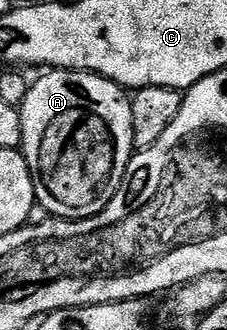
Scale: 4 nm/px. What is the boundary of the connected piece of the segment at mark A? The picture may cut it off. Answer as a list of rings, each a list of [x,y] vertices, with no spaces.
[[[55,69],[42,73],[45,74],[38,81],[34,80],[30,84],[27,95],[19,106],[21,126],[23,127],[20,152],[24,153],[25,162],[29,164],[29,170],[33,176],[37,205],[40,208],[45,208],[49,212],[46,214],[50,218],[82,221],[88,217],[93,217],[99,211],[103,211],[107,207],[107,203],[111,203],[114,195],[121,190],[121,186],[129,172],[129,160],[133,158],[135,152],[133,147],[133,120],[131,119],[133,102],[130,94],[122,89],[120,85],[115,84],[114,81],[108,81],[107,78],[101,77],[98,73],[82,73],[80,69]]]

